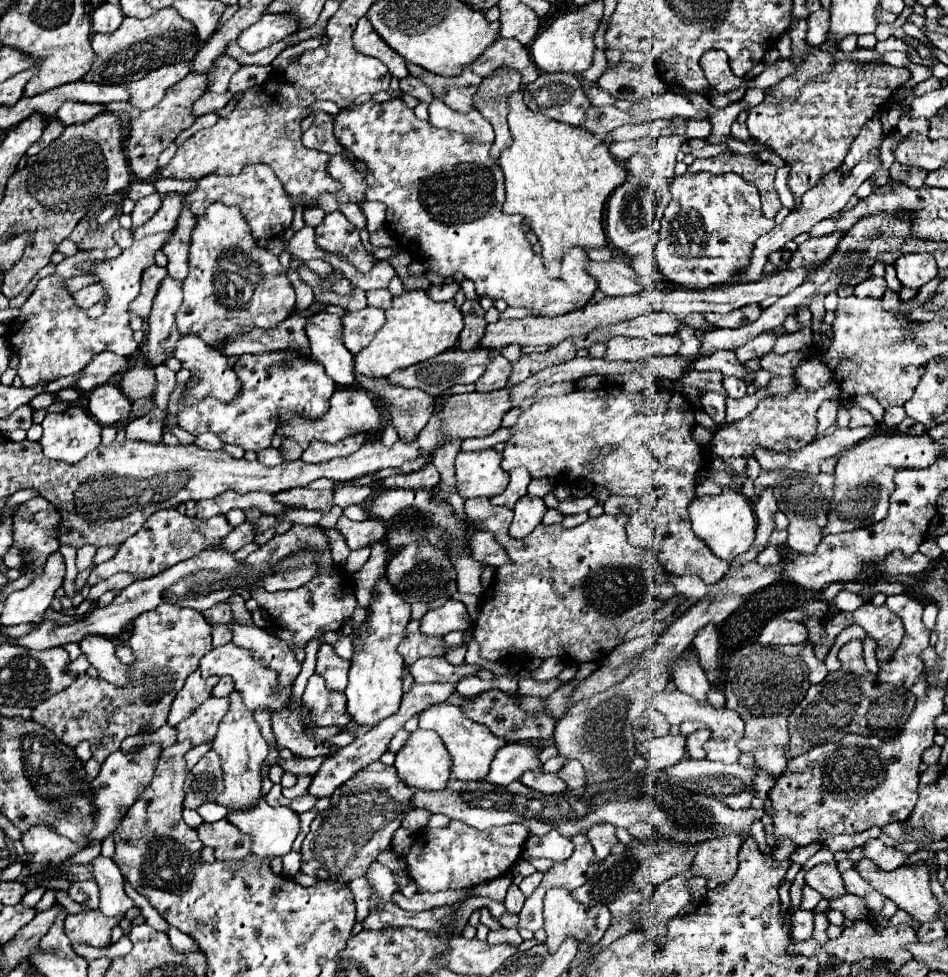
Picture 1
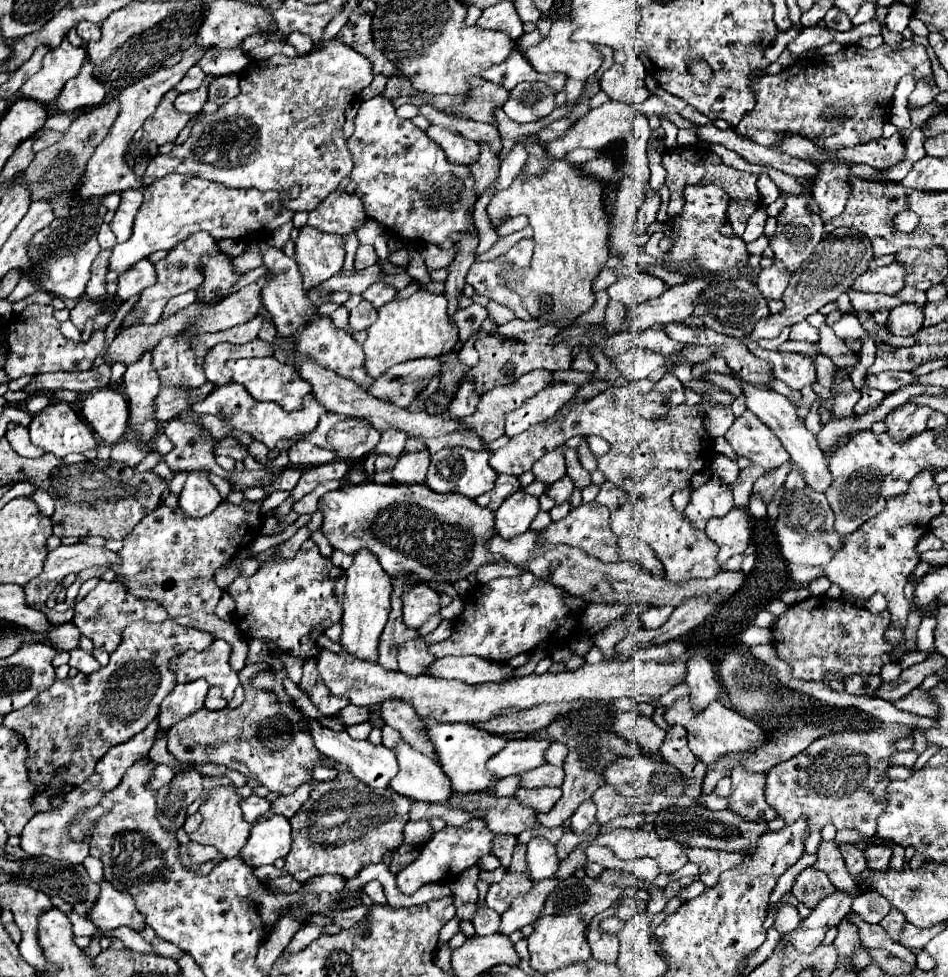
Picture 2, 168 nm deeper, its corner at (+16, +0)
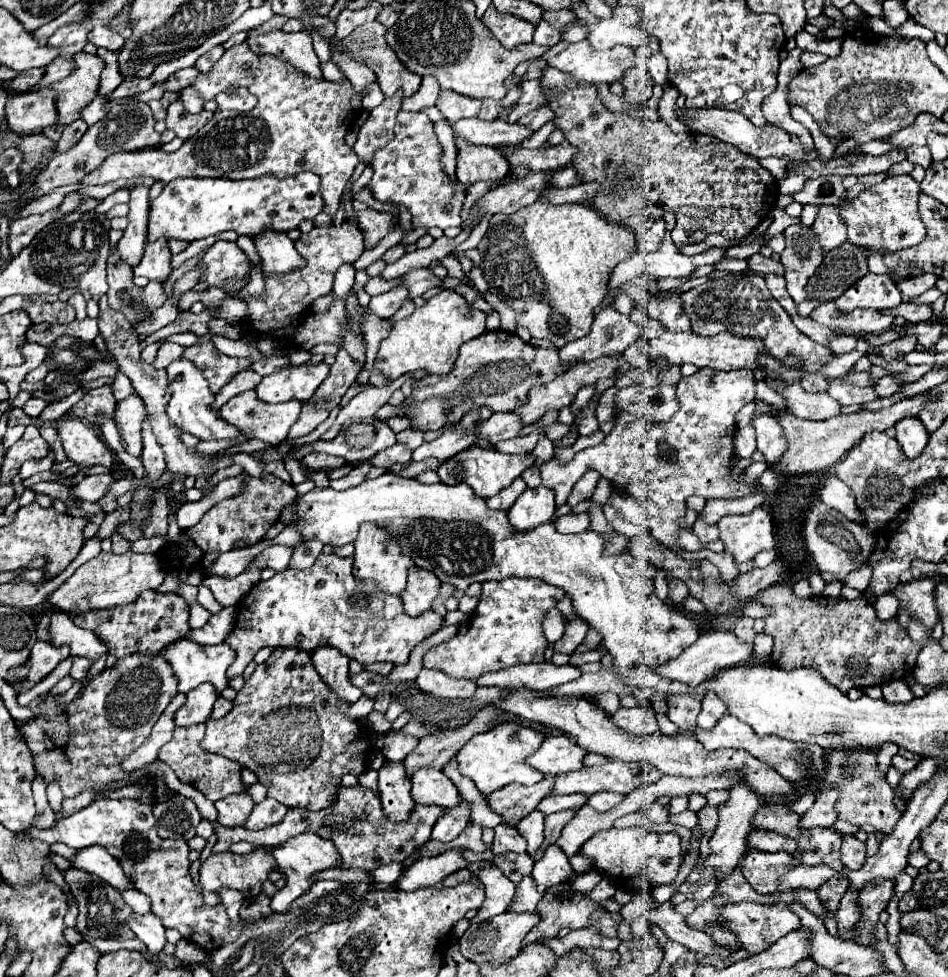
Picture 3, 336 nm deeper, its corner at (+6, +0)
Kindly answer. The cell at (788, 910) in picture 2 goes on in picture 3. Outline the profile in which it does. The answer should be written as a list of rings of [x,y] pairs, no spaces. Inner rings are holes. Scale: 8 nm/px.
[[[742,901],[742,903],[734,903],[734,905],[724,905],[722,911],[724,911],[724,925],[732,933],[738,933],[740,943],[750,953],[764,951],[766,947],[770,947],[774,941],[778,941],[786,933],[800,927],[800,919],[798,919],[796,913],[792,913],[788,903],[778,903],[778,905],[772,905],[772,907],[766,907],[766,905]]]

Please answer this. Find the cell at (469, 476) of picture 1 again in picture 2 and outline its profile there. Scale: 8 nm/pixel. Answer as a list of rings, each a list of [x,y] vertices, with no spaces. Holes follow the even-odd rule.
[[[448,447],[432,455],[426,485],[438,493],[462,493],[468,499],[476,499],[482,493],[490,491],[496,483],[498,473],[488,463],[490,451],[472,451],[466,447]]]

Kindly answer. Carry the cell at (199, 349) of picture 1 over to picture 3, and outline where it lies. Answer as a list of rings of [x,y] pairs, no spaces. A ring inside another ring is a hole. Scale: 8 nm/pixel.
[[[244,391],[236,397],[232,397],[226,405],[222,405],[220,415],[226,423],[234,425],[236,429],[240,429],[244,435],[248,437],[256,437],[272,447],[280,445],[284,441],[284,437],[288,435],[288,429],[292,427],[292,423],[296,423],[300,411],[302,411],[302,401],[286,401],[286,403],[264,403],[256,397],[256,391]]]

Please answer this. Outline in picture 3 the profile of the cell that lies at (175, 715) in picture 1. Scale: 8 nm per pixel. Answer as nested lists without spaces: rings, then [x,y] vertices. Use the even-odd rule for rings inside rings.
[[[200,685],[198,689],[190,691],[186,695],[186,703],[178,709],[178,713],[174,717],[176,725],[188,727],[194,723],[208,721],[216,697],[218,697],[218,693],[216,693],[214,685]]]

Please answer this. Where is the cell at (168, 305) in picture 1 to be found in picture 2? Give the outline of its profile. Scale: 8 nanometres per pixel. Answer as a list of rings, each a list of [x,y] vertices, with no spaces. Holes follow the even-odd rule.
[[[152,351],[144,353],[140,361],[128,365],[128,371],[122,377],[124,395],[130,403],[130,427],[138,441],[152,445],[158,423],[154,419],[154,399],[160,391],[160,379],[152,369]]]

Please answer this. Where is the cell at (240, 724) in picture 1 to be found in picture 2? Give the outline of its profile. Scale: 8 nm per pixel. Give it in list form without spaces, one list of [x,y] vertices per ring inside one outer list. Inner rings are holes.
[[[234,785],[208,791],[208,801],[200,807],[200,815],[204,819],[200,827],[190,835],[190,839],[200,845],[214,845],[224,859],[240,859],[240,849],[246,845],[250,837],[250,825],[244,821],[238,803],[240,803],[240,797],[236,795]]]

